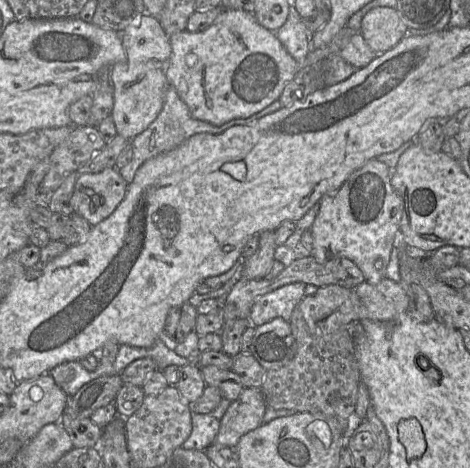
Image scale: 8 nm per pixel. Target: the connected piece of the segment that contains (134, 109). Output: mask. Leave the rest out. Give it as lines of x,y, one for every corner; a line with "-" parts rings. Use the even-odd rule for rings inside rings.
147,13
122,32
126,59
115,63
110,70
114,105
111,116
117,134
131,141
157,118
164,104
168,81
162,64
171,56
171,43
158,19

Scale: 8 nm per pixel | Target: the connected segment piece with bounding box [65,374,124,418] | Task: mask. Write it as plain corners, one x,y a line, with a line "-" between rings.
120,374
91,380
69,397
65,408
66,415
72,418
90,418
96,409
115,401
123,384

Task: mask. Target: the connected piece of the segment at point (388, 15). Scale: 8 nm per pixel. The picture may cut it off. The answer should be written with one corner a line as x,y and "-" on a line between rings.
375,7
364,15
359,33
378,55
395,47
407,29
396,8

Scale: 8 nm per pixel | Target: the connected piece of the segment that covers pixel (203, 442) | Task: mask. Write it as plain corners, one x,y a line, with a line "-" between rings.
222,398
218,406
207,414
191,411
192,429
189,437
183,443
185,449
202,450
213,444
223,415
227,411
230,400

